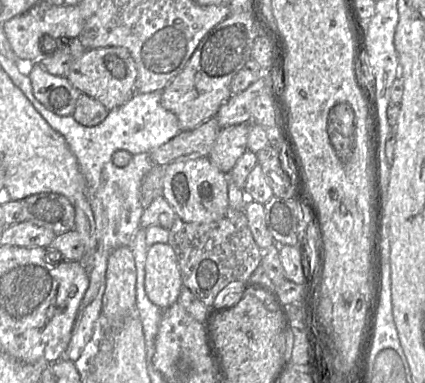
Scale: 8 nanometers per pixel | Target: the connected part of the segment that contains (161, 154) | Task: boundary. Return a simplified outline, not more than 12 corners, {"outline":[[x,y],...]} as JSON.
{"outline":[[215,117],[151,150],[161,166],[208,157],[221,129]]}

